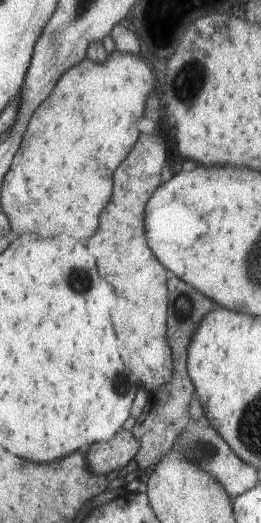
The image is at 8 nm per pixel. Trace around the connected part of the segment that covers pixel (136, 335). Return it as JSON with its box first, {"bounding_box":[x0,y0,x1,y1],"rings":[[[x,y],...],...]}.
{"bounding_box":[86,133,171,392],"rings":[[[140,133],[136,143],[132,146],[126,159],[114,170],[114,184],[112,196],[108,204],[102,208],[98,216],[98,228],[96,232],[86,240],[86,248],[90,254],[96,258],[98,264],[98,274],[112,284],[116,292],[116,304],[110,308],[110,318],[114,324],[114,332],[119,344],[117,347],[119,358],[125,368],[134,375],[139,383],[139,387],[146,392],[154,392],[162,384],[171,378],[171,351],[166,341],[166,310],[167,310],[167,289],[166,280],[168,271],[154,258],[152,252],[146,245],[143,232],[143,209],[149,196],[157,190],[162,183],[160,170],[166,164],[166,146],[160,136],[146,136]]]}

